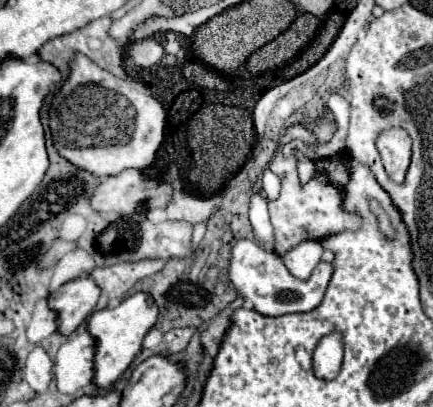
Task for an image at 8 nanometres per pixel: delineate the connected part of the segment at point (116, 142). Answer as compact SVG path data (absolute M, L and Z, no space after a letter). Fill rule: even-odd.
M75 53L69 61L69 69L69 77L53 95L49 107L49 127L57 153L65 161L71 161L71 165L85 169L95 177L117 175L131 167L149 167L155 161L155 153L165 137L163 105L133 89L113 73L101 69L95 61L81 53Z

